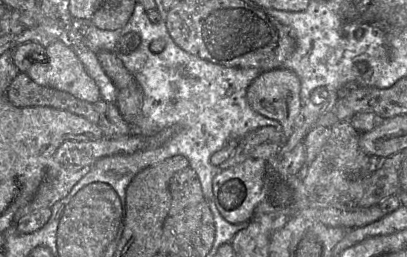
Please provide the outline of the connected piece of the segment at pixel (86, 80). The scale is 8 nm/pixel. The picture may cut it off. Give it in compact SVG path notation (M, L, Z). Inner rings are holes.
M65 38L53 41L45 51L45 61L32 64L26 73L34 82L68 92L89 103L102 100L97 83Z

